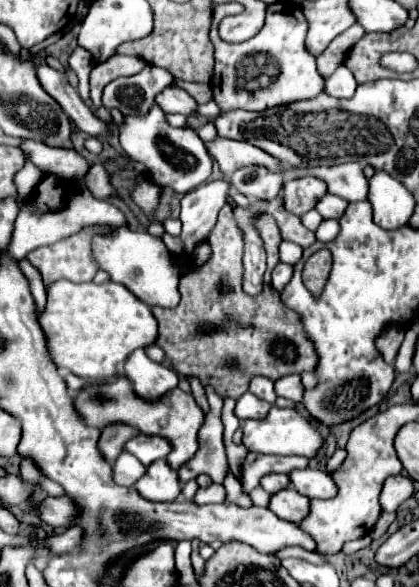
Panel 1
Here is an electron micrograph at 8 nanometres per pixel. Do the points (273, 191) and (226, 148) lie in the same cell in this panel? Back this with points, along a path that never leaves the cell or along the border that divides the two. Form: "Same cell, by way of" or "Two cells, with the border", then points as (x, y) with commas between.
Two cells, with the border (227, 178), (233, 175), (237, 169), (249, 165), (265, 166), (274, 172), (285, 169)

